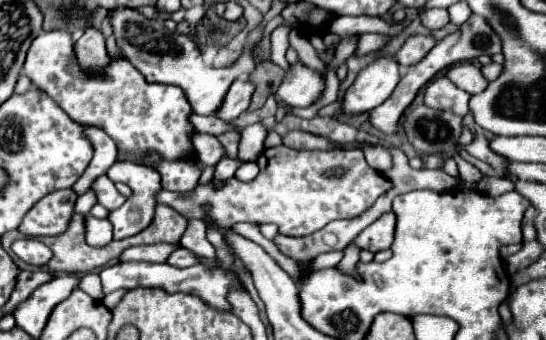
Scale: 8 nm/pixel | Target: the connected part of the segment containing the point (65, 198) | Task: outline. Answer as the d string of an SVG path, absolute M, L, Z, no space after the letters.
M71 188L47 194L23 216L23 222L19 224L17 230L25 236L35 236L35 238L61 234L67 228L69 218L73 216L75 198L77 196Z

